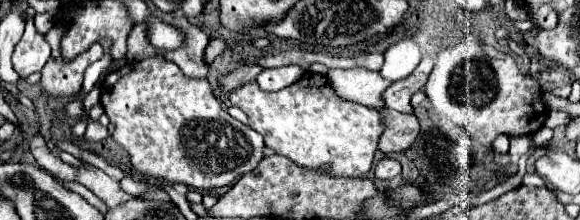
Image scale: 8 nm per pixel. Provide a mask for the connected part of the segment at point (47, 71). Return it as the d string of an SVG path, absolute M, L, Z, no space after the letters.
M54 25L44 39L51 46L52 53L48 63L42 69L42 79L38 83L40 91L46 97L72 97L80 91L82 79L84 79L84 71L88 65L92 65L94 61L102 59L102 47L100 45L92 45L86 53L78 55L76 59L72 59L70 63L60 59L60 40L58 33L62 33L64 29Z

